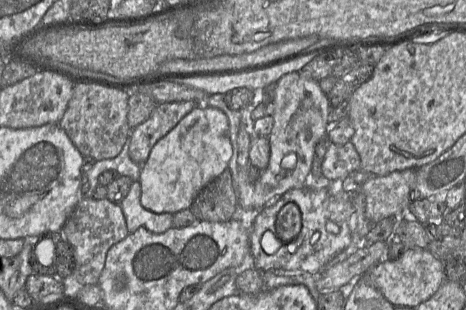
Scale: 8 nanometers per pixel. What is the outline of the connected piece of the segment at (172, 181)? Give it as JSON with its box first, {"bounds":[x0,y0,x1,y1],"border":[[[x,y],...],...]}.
{"bounds":[138,105,232,214],"border":[[[197,105],[170,132],[156,142],[148,159],[141,165],[138,180],[141,187],[141,205],[157,214],[175,214],[181,210],[190,209],[199,192],[227,169],[232,155],[229,121],[225,113],[211,106]]]}

